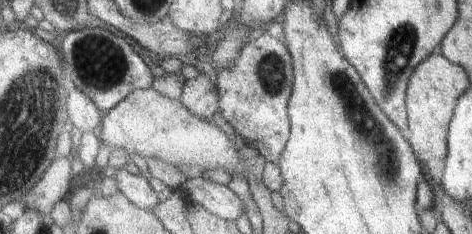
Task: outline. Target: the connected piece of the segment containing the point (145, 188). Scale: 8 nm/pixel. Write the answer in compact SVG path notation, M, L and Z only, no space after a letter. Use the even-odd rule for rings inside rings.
M123 167L116 174L115 180L118 183L119 191L123 192L133 204L155 215L155 210L161 206L161 200L147 180L140 175L131 174Z

